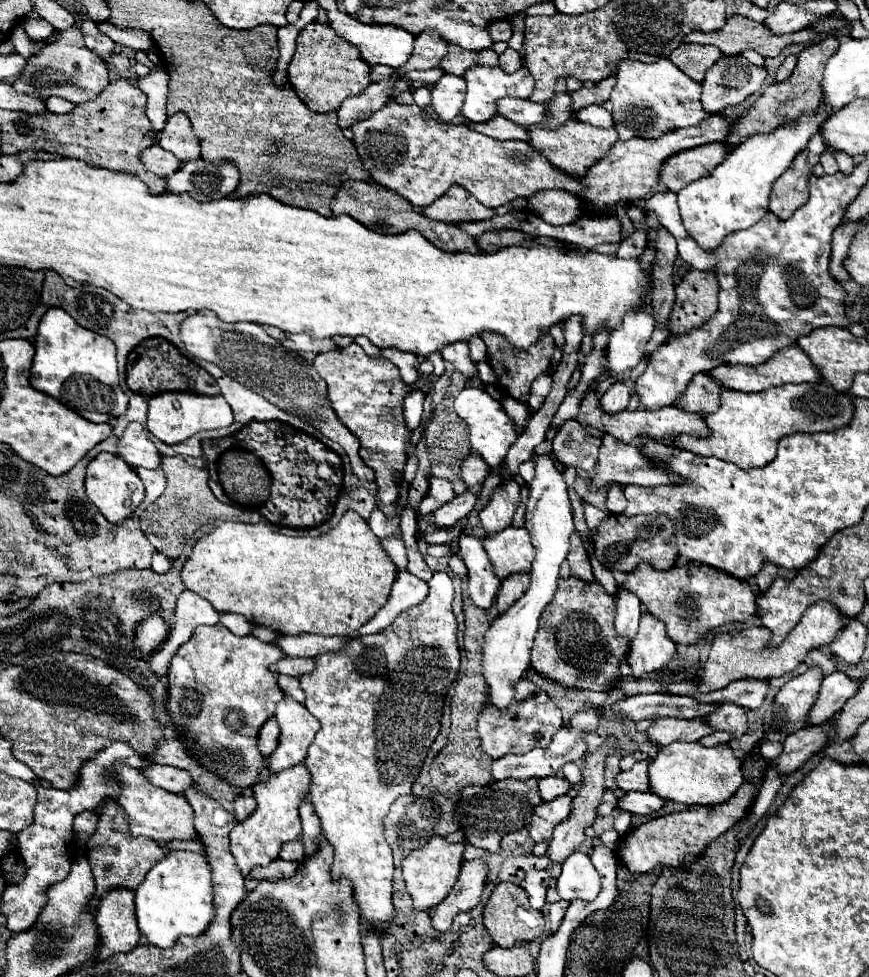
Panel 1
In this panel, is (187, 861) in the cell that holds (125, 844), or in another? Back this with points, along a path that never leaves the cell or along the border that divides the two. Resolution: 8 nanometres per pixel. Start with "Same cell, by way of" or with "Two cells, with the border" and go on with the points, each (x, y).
Two cells, with the border (134, 891), (144, 881), (150, 868), (164, 858), (166, 850)

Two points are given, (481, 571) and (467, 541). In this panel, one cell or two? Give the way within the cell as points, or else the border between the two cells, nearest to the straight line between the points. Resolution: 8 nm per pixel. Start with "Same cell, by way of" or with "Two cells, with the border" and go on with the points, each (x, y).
Same cell, by way of (475, 557)

